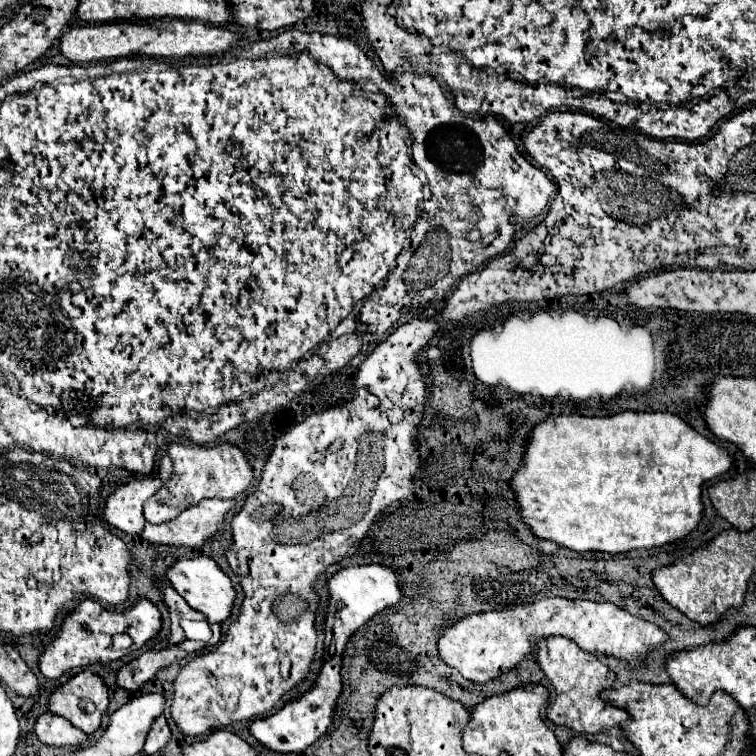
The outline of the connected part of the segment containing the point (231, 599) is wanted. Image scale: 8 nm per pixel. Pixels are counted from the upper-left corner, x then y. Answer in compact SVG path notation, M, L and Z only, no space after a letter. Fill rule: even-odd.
M200 556L200 558L182 558L178 560L170 570L168 578L174 586L174 590L198 612L202 612L210 624L214 622L226 622L228 616L232 614L232 606L236 602L236 588L232 580L228 578L226 572L210 558L210 556Z

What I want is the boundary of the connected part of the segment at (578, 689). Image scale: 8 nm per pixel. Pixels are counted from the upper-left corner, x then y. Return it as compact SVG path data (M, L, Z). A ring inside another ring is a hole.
M564 636L540 640L536 642L534 658L540 662L540 668L556 688L556 700L550 704L546 712L548 720L552 720L556 726L564 726L574 730L576 734L586 736L586 734L608 732L610 728L622 728L630 720L628 712L614 708L612 704L600 698L600 692L614 686L616 674L606 664L602 664L596 656L578 648L576 642Z

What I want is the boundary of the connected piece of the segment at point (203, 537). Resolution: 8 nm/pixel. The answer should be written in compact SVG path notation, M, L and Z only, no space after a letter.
M202 500L196 508L186 508L168 524L146 524L140 534L144 540L168 546L198 548L216 532L222 530L226 514L236 506L236 500Z

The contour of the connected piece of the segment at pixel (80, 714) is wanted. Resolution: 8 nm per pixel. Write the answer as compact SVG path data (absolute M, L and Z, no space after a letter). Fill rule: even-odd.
M84 670L50 696L48 710L70 720L78 730L94 734L100 728L102 716L108 712L108 706L110 706L110 690L106 682L98 674ZM82 700L90 700L94 704L92 714L84 712L78 706L78 702Z

